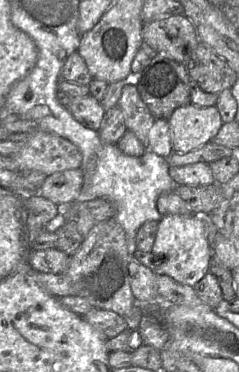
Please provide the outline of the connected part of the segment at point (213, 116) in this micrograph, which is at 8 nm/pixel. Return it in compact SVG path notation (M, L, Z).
M192 103L174 110L168 119L173 151L186 153L211 141L223 125L214 106L196 106Z

